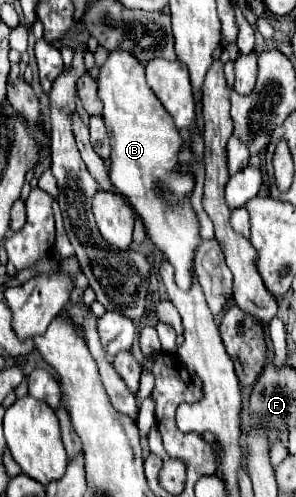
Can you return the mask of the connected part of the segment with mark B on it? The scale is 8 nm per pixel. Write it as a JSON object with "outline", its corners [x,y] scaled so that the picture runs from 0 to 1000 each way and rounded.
{"outline":[[[382,101],[334,145],[334,197],[348,205],[355,258],[375,282],[368,358],[476,439],[497,479],[591,543],[591,571],[639,584],[659,559],[659,511],[679,495],[672,435],[625,402],[659,382],[652,350],[611,346],[605,302],[618,278],[557,225],[537,197],[490,165],[490,137],[416,101]]]}

